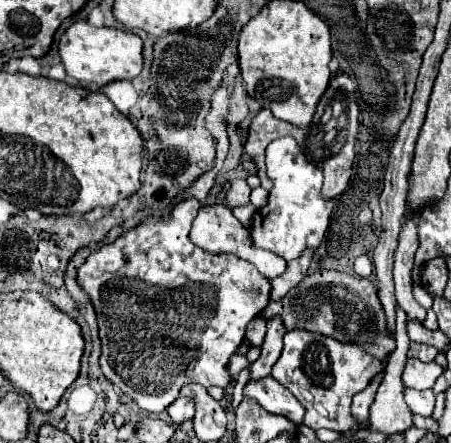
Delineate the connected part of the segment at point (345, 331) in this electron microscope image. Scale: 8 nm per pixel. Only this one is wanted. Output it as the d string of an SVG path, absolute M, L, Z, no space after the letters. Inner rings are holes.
M315 271L313 275L307 275L281 301L271 301L263 309L261 317L265 321L279 317L287 331L291 329L319 331L319 335L339 339L341 343L359 345L363 347L363 351L367 351L381 363L387 363L389 355L395 351L395 335L387 331L387 319L383 307L379 311L377 285L347 273Z

